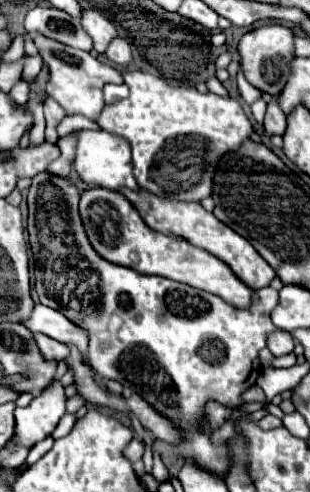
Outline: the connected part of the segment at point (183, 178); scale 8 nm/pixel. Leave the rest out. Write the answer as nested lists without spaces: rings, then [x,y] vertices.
[[[122,70],[122,76],[124,82],[130,86],[130,96],[106,104],[98,118],[98,126],[110,134],[128,140],[132,150],[134,178],[138,186],[160,198],[172,198],[178,202],[200,202],[212,196],[212,176],[216,174],[220,160],[236,146],[250,140],[250,136],[254,134],[254,126],[244,114],[240,102],[232,96],[200,92],[192,86],[172,86],[168,80],[156,74],[146,74],[138,70]]]

